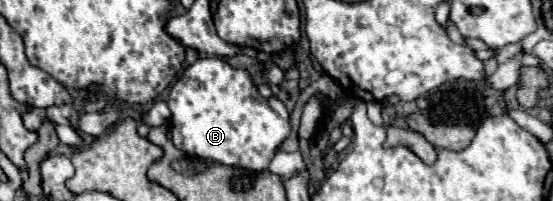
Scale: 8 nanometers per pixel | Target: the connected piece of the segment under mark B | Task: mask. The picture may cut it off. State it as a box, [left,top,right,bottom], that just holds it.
[168,57,290,171]

